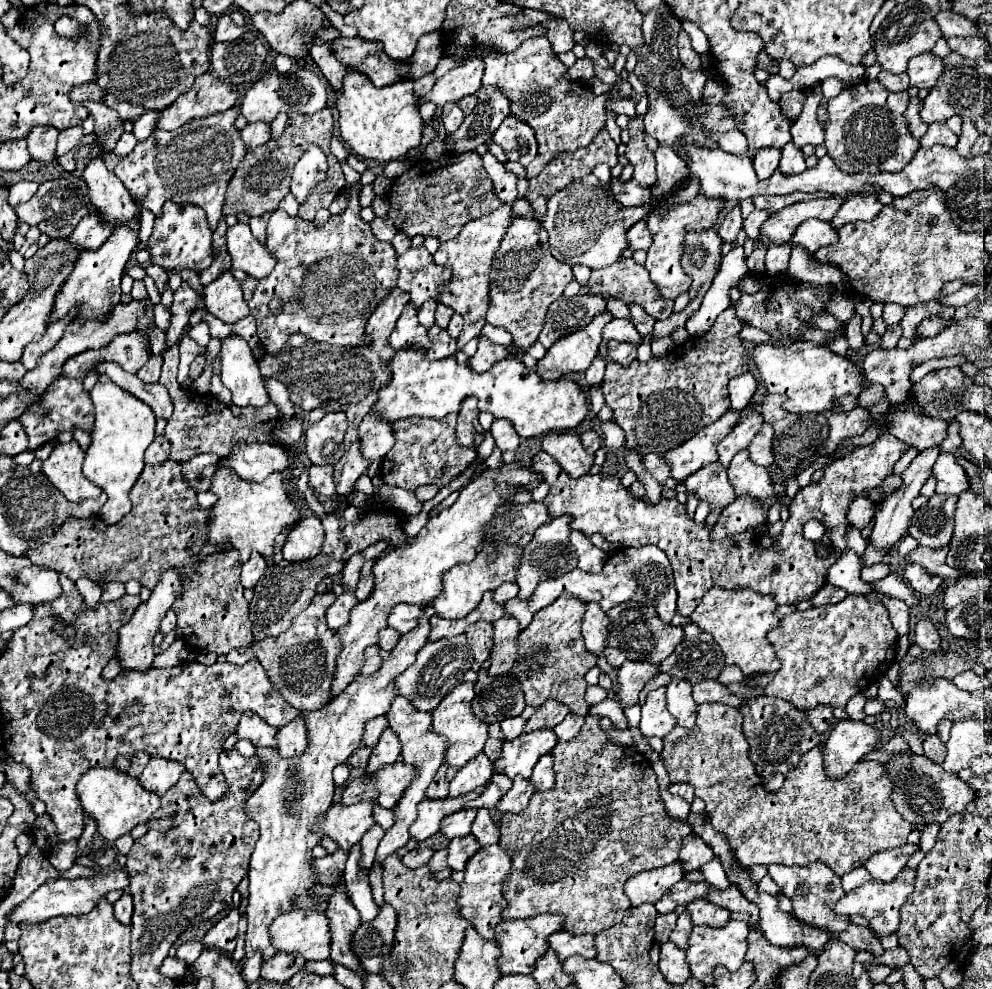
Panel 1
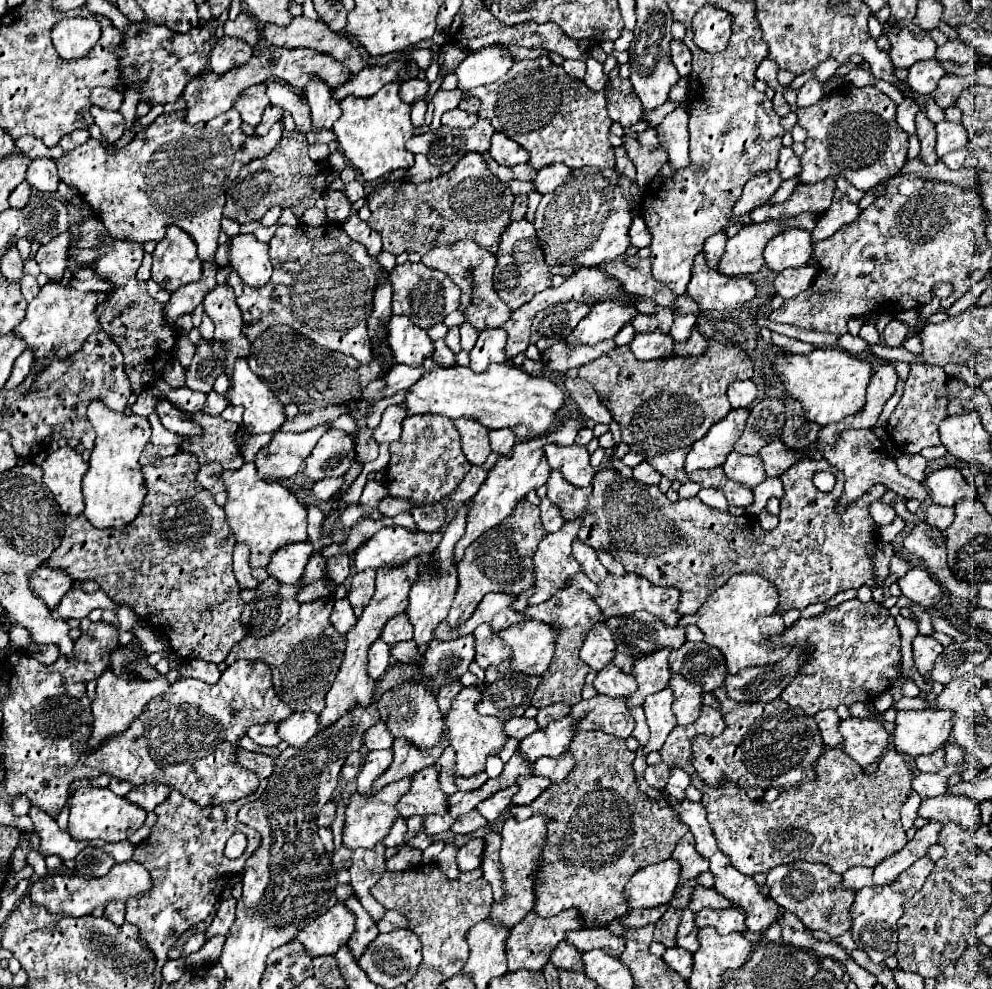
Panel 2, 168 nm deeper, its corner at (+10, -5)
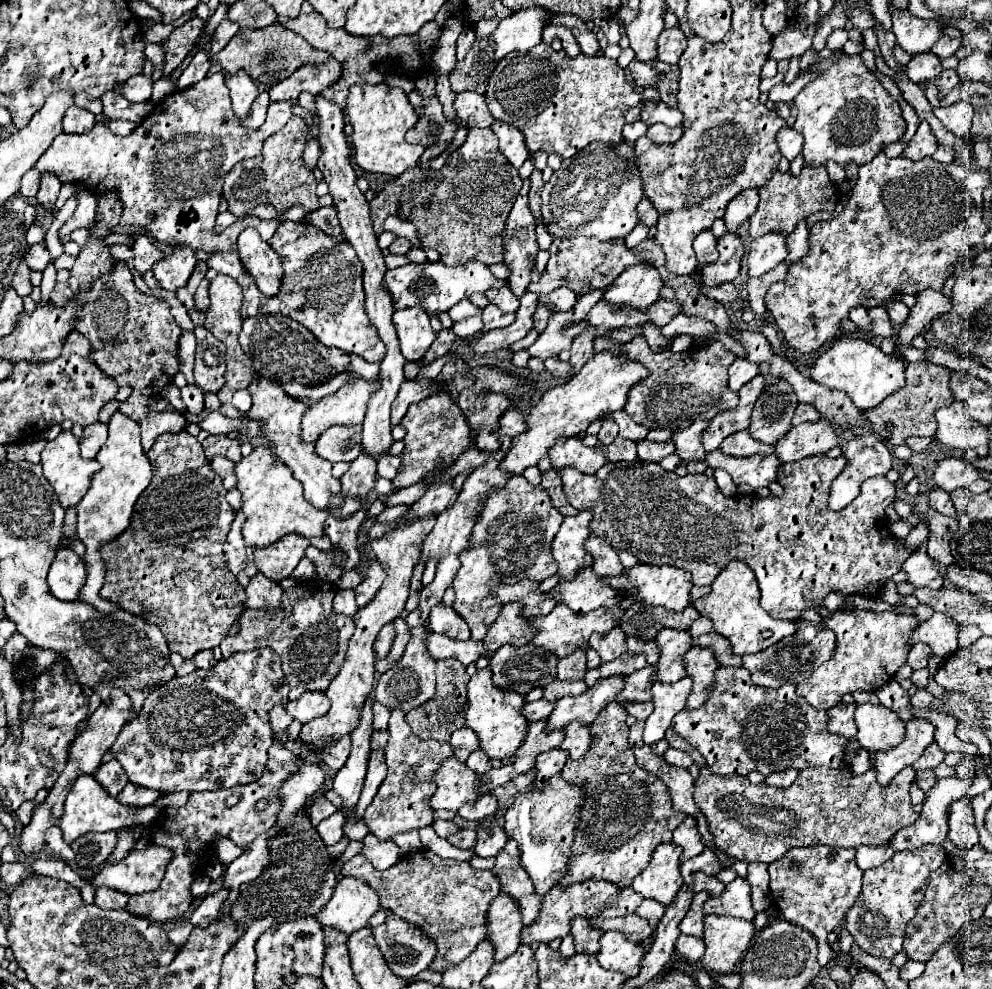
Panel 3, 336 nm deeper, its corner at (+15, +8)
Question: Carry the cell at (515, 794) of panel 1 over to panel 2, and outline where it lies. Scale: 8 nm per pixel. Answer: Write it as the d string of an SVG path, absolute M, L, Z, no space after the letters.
M528 775L528 777L518 777L518 787L520 791L514 795L512 803L514 805L530 805L544 789L552 785L550 779L538 777L538 775Z

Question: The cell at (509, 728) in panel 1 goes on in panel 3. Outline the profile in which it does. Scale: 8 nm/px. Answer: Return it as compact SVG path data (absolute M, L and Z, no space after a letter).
M543 698L541 700L537 700L537 702L529 702L529 704L523 704L523 708L521 708L521 714L527 718L527 722L531 724L531 722L539 722L539 720L545 720L549 714L551 714L551 710L555 708L555 704L549 704L549 702L545 702Z

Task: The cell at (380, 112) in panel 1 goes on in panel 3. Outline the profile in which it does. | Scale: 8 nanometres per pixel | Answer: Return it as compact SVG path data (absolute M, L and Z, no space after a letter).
M383 82L375 86L353 86L349 88L343 112L349 116L349 124L353 126L353 134L349 136L349 148L353 150L351 156L361 170L399 176L407 168L417 166L423 150L405 142L405 132L413 126L413 122L417 122L417 114L401 88L391 88Z

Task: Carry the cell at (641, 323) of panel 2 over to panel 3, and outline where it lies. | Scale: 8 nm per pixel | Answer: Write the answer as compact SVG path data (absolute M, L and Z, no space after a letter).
M657 300L657 302L653 302L647 310L645 310L645 314L649 316L649 320L655 324L655 326L665 326L675 314L679 314L681 310L679 310L679 304L675 302L675 300L671 300L671 302L667 302L667 300Z

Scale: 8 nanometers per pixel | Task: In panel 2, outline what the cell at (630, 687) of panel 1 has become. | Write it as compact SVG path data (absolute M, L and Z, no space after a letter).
M660 649L658 653L652 653L650 657L642 657L634 663L632 675L638 681L638 691L632 697L628 697L630 707L642 705L642 701L648 695L668 687L670 677L672 677L670 665L668 665L668 655L670 655L670 649Z

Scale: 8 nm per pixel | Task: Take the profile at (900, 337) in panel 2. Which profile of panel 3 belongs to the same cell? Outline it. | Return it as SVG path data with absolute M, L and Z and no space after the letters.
M891 300L891 302L887 304L887 314L889 314L893 326L901 326L901 324L905 322L905 316L909 314L909 308L907 308L905 304L901 304L901 302Z

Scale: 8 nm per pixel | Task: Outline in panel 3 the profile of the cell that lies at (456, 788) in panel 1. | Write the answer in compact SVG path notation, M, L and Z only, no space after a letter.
M475 750L469 758L467 758L467 768L471 768L475 774L485 774L485 772L489 772L491 770L491 762L489 762L489 758L485 756L485 754L481 754L479 750Z

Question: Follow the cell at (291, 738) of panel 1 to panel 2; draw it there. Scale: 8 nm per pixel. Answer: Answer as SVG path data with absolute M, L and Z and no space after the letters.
M312 711L292 713L288 719L278 723L278 735L292 747L302 747L318 731L318 715Z

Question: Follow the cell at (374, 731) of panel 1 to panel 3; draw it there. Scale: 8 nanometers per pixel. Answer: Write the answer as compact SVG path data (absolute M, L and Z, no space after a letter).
M373 702L373 730L387 730L387 722L389 722L389 708L385 708L383 704L375 704Z

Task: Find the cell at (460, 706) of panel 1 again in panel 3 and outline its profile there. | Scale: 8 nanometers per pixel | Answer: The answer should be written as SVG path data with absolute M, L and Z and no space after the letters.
M477 670L477 674L471 676L467 682L467 712L465 712L465 726L471 728L477 738L479 738L479 748L489 756L489 758L509 758L513 752L517 752L521 740L525 738L525 718L521 716L521 704L523 696L513 694L513 692L501 692L499 688L493 686L491 682L491 670Z

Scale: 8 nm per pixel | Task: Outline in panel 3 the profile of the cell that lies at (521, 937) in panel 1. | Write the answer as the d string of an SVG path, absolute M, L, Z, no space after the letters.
M589 880L581 884L573 884L565 890L553 886L541 900L539 916L533 924L523 926L521 930L521 944L533 944L533 942L545 942L549 944L555 938L565 938L569 934L569 922L577 916L587 918L617 918L625 914L633 914L639 904L643 902L643 896L639 892L633 892L633 888L617 888L613 884L605 884L603 880Z

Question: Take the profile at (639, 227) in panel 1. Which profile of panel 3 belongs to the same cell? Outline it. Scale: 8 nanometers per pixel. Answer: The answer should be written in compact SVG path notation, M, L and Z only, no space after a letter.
M643 198L643 200L637 204L637 214L639 214L639 222L645 224L647 228L655 226L655 222L657 222L657 210L653 208L653 204L649 204L647 198Z

